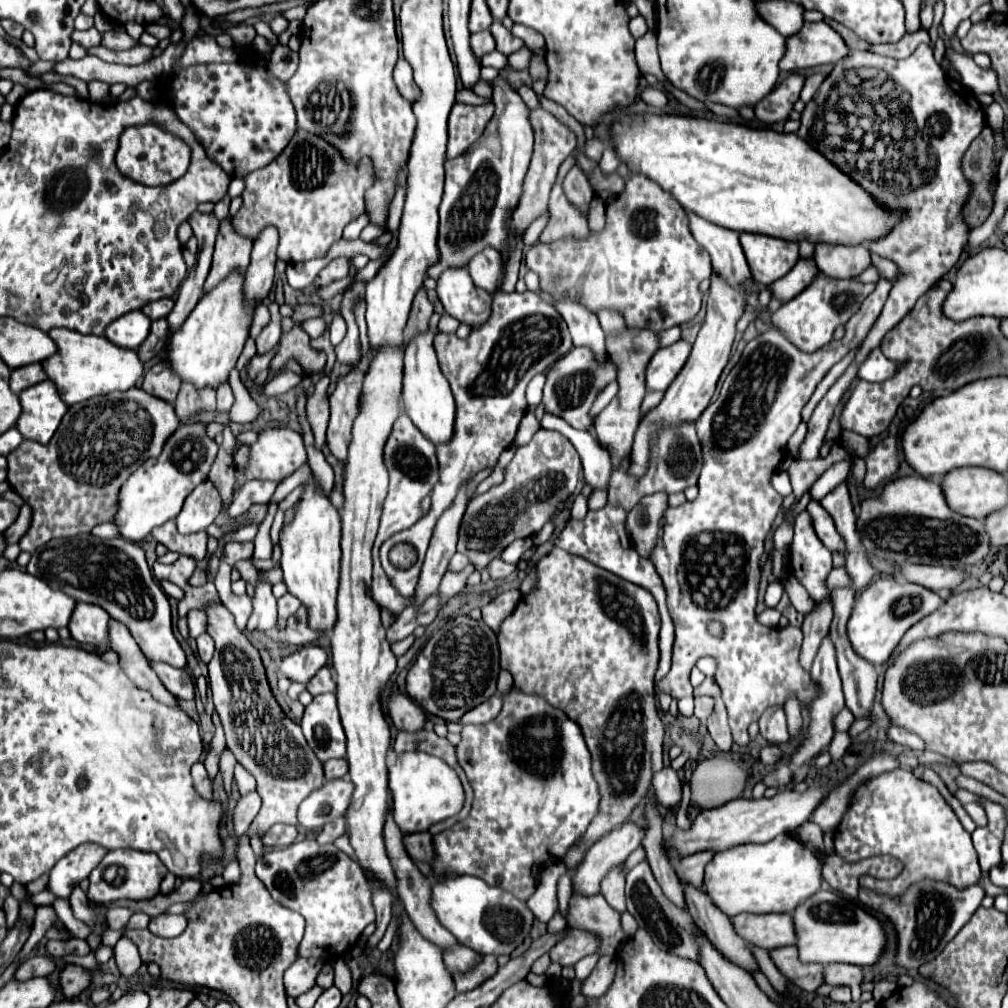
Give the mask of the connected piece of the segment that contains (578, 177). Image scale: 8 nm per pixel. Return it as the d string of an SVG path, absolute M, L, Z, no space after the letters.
M573 166L569 170L569 174L565 176L561 186L563 186L567 200L587 218L589 216L589 204L593 200L593 188L591 188L587 176L583 174L583 170L579 166Z

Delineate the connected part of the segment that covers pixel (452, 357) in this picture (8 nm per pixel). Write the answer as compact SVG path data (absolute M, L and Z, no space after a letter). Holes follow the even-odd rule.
M497 292L489 320L473 328L465 340L457 338L455 334L435 336L435 352L457 402L455 438L445 446L437 446L441 478L431 492L431 510L415 526L393 534L381 546L383 570L399 594L411 596L415 592L433 526L443 510L453 502L461 482L483 468L495 466L499 454L511 446L517 426L527 410L525 388L529 380L541 370L553 366L553 362L567 354L571 348L571 336L563 318L551 304L543 302L543 298L533 292ZM397 542L409 542L419 552L419 560L409 570L399 570L387 560L389 548Z

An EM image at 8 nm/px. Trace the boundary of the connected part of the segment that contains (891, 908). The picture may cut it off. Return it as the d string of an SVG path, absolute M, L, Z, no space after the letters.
M937 880L915 882L899 896L887 896L875 890L859 888L859 902L873 912L883 912L895 924L899 934L897 962L903 968L919 968L925 962L931 962L945 948L945 944L955 938L955 934L965 926L965 922L973 916L983 898L985 892L979 884L959 890L949 882Z

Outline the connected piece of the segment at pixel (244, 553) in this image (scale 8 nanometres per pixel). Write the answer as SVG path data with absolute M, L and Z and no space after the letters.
M229 542L223 556L225 562L233 568L239 560L249 560L253 556L253 542Z

